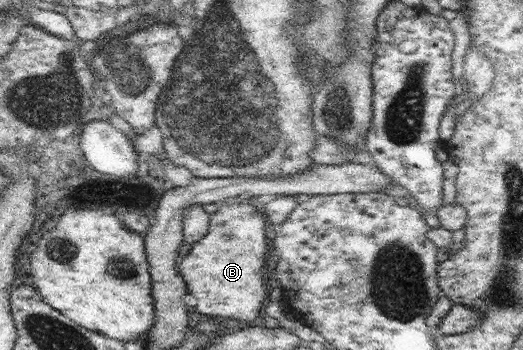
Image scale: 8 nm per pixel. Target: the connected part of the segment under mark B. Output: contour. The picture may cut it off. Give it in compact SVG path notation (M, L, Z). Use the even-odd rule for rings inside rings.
M248 202L231 203L223 204L209 219L208 234L192 244L189 253L179 260L178 271L188 293L197 298L197 312L218 320L231 318L252 322L259 316L268 292L266 282L259 275L269 263L265 214Z

